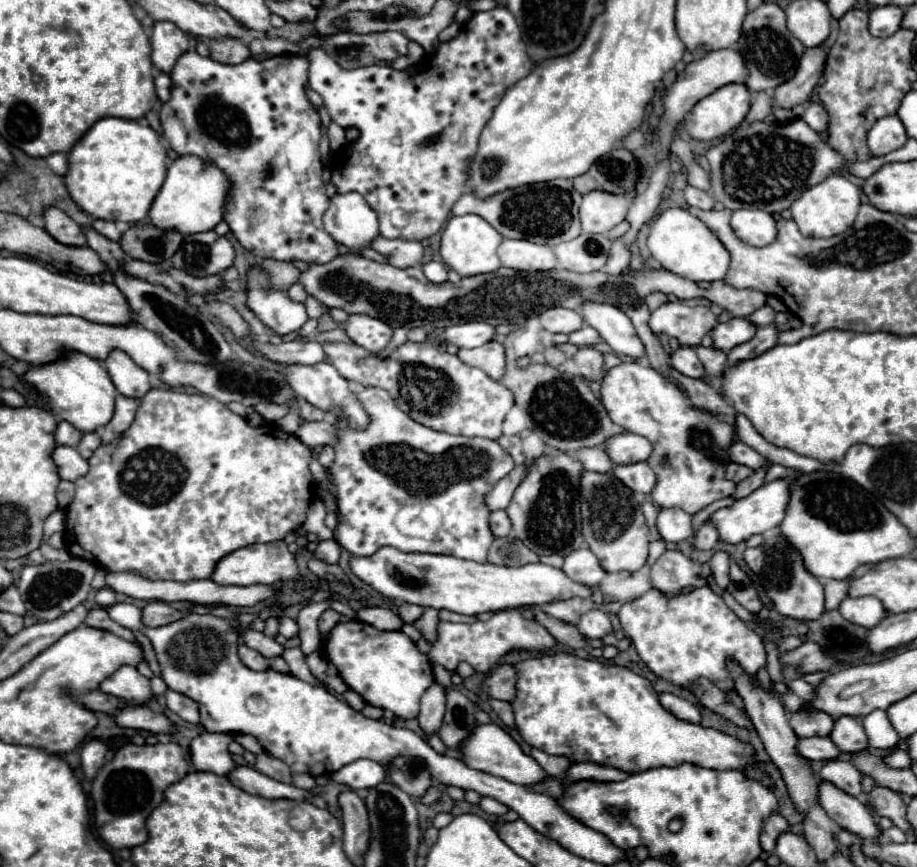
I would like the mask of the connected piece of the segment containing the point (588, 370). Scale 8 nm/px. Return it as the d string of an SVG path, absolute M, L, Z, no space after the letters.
M580 348L574 356L574 364L582 378L594 382L602 382L604 374L608 372L602 352L598 352L596 348Z

